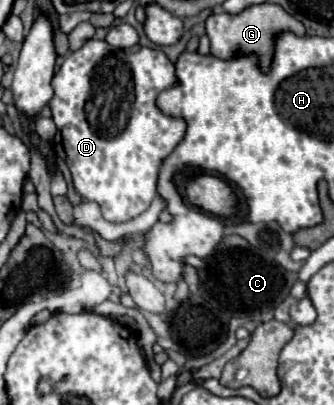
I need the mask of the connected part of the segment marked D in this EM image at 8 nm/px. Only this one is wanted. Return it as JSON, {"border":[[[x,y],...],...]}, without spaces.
{"border":[[[90,39],[78,51],[70,53],[52,79],[54,97],[50,99],[50,109],[58,127],[56,151],[72,173],[74,189],[84,201],[98,203],[104,219],[110,223],[130,221],[150,207],[156,197],[158,171],[186,133],[184,119],[168,117],[156,105],[160,91],[174,85],[178,85],[174,63],[164,55],[164,51],[140,45],[116,49],[98,39]]]}

